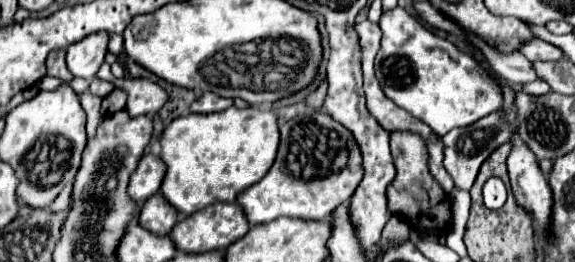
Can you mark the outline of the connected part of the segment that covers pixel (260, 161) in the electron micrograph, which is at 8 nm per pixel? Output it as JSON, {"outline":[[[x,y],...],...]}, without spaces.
{"outline":[[[228,107],[226,111],[220,113],[208,113],[208,115],[190,113],[188,117],[178,117],[164,129],[160,137],[162,145],[160,157],[168,165],[160,193],[178,209],[180,217],[192,215],[216,201],[232,203],[236,201],[238,193],[258,183],[268,173],[268,169],[274,163],[278,143],[280,143],[280,131],[274,111],[262,111],[258,107],[246,107],[246,109]]]}

